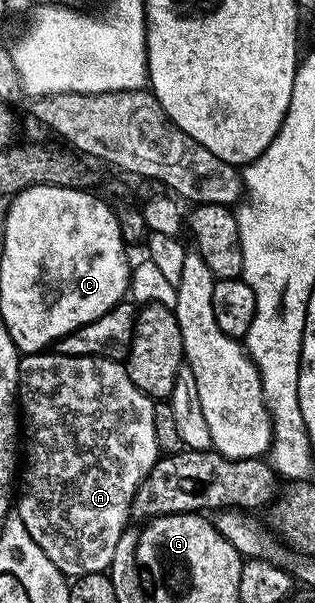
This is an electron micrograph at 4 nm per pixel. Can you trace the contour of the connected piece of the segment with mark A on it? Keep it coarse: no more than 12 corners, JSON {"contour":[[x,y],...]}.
{"contour":[[108,357],[20,358],[18,510],[103,573],[158,460]]}

